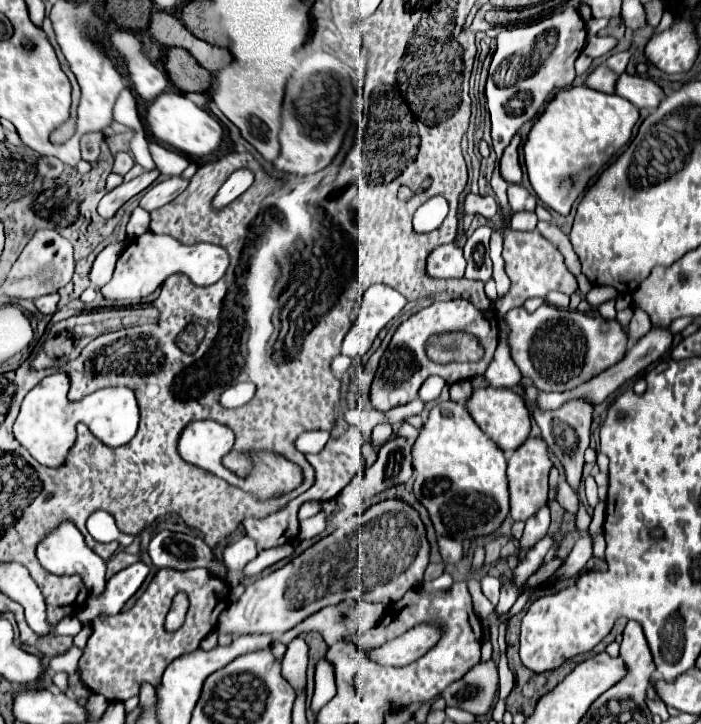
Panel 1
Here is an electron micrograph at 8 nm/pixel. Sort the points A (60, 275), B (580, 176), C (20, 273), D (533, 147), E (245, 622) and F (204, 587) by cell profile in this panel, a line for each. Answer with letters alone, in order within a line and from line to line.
A C
B D
E
F

